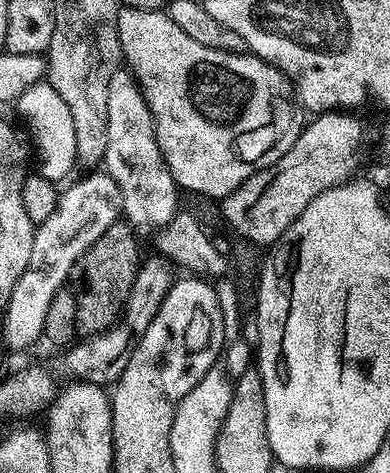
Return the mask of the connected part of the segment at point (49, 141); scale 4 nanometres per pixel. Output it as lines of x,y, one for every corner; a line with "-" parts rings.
44,79
19,96
17,108
23,116
24,123
27,124
26,132
29,134
30,144
34,152
35,149
39,152
38,173
56,183
66,182
72,176
70,173
74,171
75,163
77,164
77,138
68,104
61,99
61,95
53,89
50,82

